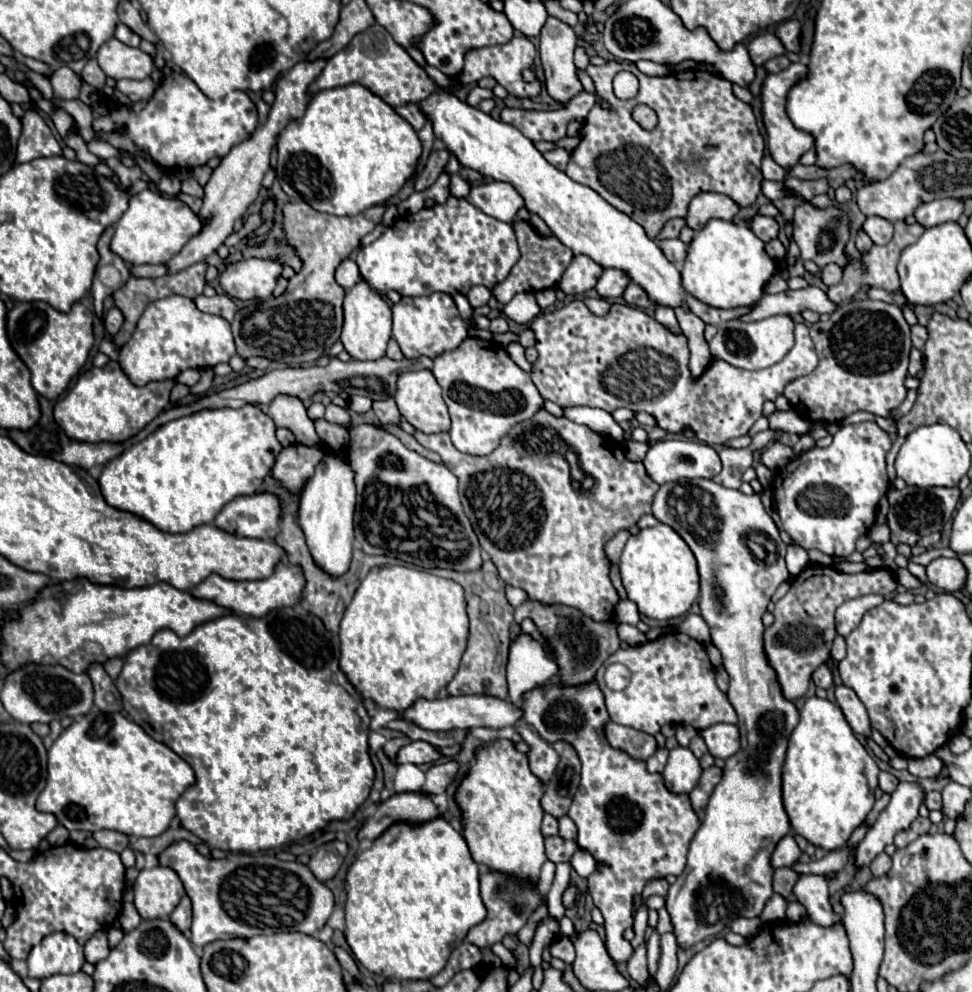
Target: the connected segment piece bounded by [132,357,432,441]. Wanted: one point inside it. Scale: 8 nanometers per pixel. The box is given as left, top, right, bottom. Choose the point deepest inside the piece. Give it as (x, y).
(352, 377)

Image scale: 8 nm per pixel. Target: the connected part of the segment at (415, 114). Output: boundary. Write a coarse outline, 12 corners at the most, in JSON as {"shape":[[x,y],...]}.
{"shape":[[414,103],[394,107],[416,131],[426,123]]}

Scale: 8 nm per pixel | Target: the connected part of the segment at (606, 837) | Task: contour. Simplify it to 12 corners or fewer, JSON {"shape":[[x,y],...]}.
{"shape":[[596,681],[536,687],[522,719],[576,749],[568,817],[606,949],[634,949],[634,897],[680,875],[688,795],[604,741]]}

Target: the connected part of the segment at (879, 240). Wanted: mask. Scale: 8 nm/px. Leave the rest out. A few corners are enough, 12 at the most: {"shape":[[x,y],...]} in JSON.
{"shape":[[868,217],[862,229],[876,245],[886,245],[894,227],[882,217]]}

